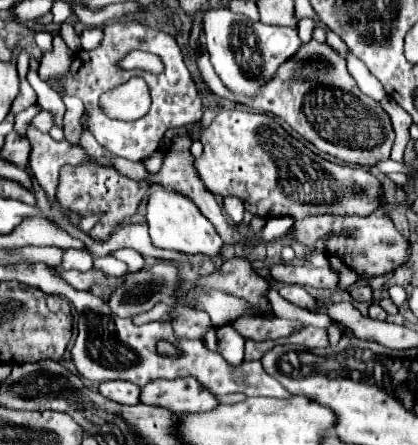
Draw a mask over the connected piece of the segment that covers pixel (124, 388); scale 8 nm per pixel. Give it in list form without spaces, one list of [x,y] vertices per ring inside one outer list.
[[[103,381],[99,383],[99,393],[115,403],[137,405],[139,403],[139,387],[127,381]]]

